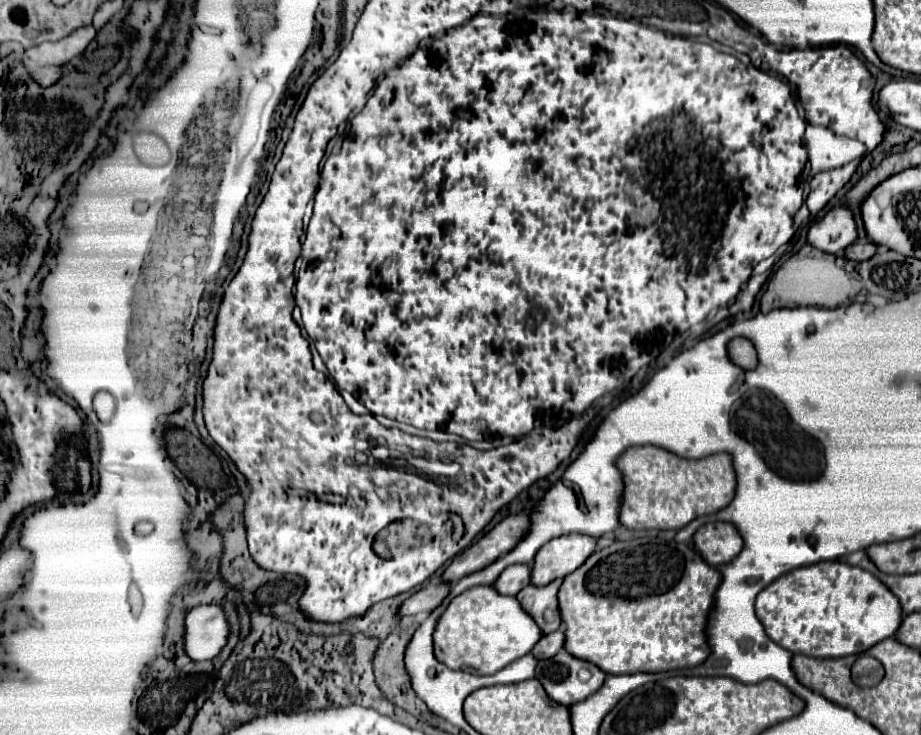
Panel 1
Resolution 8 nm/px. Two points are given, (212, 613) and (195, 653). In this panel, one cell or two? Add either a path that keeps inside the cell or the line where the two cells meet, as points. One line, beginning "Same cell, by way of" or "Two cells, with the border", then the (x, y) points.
Same cell, by way of (201, 621)

